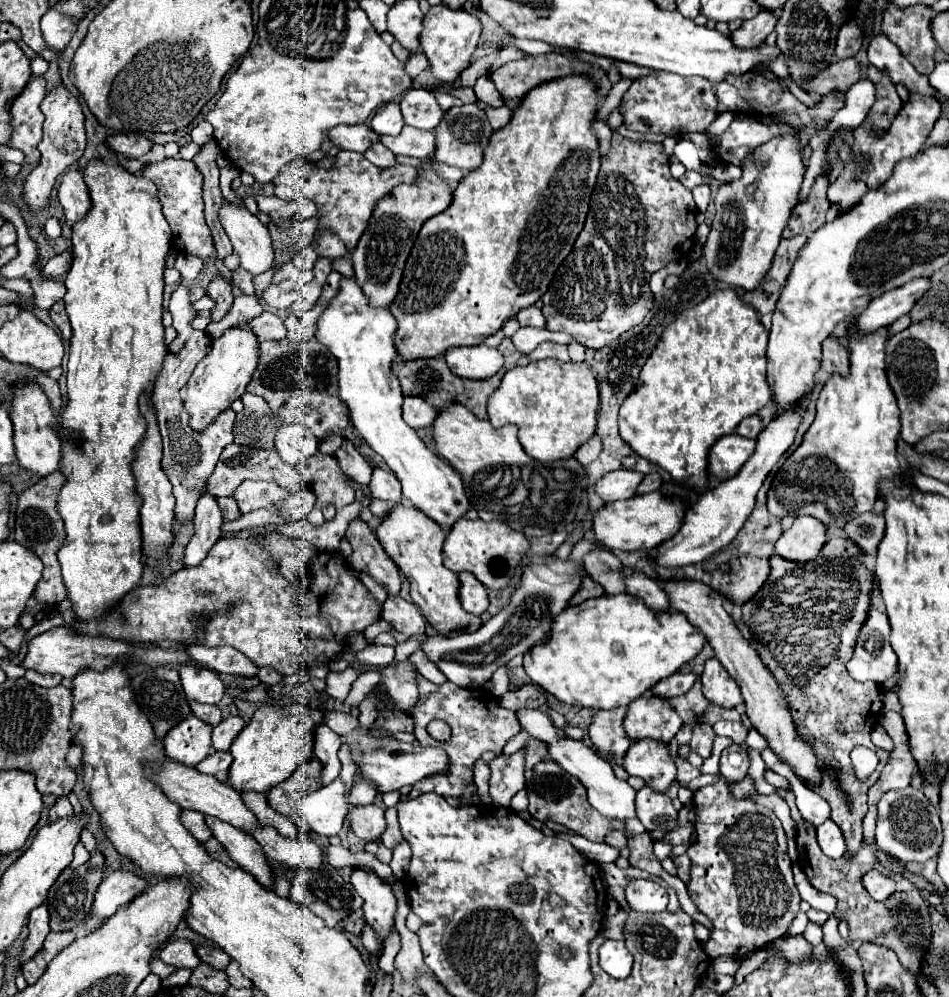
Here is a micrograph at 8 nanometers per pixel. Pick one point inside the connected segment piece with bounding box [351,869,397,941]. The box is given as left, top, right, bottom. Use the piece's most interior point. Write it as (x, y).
(380, 904)

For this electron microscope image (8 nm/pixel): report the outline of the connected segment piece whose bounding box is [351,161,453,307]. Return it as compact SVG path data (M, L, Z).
M427 161L421 163L417 179L411 185L397 185L395 189L391 189L391 193L387 193L387 197L377 201L371 221L351 255L355 279L359 281L363 293L369 297L371 305L389 307L389 303L399 291L403 265L411 253L411 247L417 239L421 225L429 217L445 211L451 205L451 201L453 201L451 185L443 177L439 177L439 173L435 173L435 169L427 165Z

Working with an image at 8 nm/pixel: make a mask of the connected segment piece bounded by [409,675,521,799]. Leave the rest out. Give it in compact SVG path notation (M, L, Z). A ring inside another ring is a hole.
M419 675L419 701L415 703L415 709L411 709L409 715L415 721L415 731L413 731L415 739L423 747L435 747L435 745L443 747L443 751L447 753L447 757L451 761L451 769L447 773L441 773L439 777L427 777L427 781L419 781L419 785L413 785L413 791L409 795L411 799L415 799L427 791L459 797L473 779L473 763L485 751L501 753L505 743L521 731L521 725L519 725L515 713L509 709L503 709L499 705L497 697L493 697L487 689L461 689L457 685L451 685L451 681L445 681L443 685L435 685L421 675ZM433 719L443 719L445 723L451 725L453 735L449 741L437 741L437 739L429 737L427 723Z

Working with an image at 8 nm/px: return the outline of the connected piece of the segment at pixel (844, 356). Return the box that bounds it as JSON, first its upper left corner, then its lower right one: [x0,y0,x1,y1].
[821,327,849,375]

